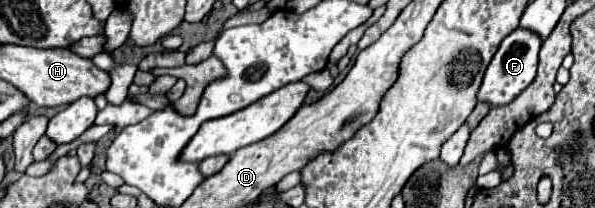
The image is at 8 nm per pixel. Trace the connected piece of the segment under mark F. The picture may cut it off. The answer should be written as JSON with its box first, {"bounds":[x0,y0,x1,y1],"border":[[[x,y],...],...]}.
{"bounds":[478,29,542,105],"border":[[[514,29],[498,47],[494,59],[490,61],[482,87],[478,91],[478,99],[480,101],[488,101],[490,105],[506,105],[510,103],[518,93],[522,93],[530,81],[534,81],[536,77],[536,65],[538,65],[538,51],[542,47],[542,39],[536,37],[536,33],[528,31],[528,29]]]}

